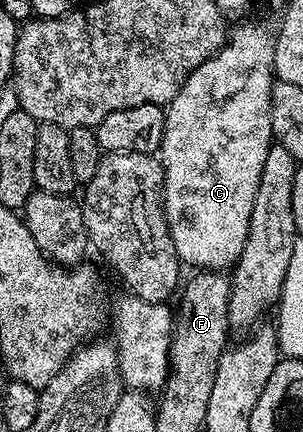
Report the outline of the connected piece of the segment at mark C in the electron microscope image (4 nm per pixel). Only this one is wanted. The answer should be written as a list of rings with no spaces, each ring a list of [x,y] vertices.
[[[253,18],[246,19],[237,29],[230,31],[225,47],[221,48],[203,66],[199,66],[189,75],[187,82],[175,94],[175,98],[165,108],[165,129],[163,130],[163,142],[159,149],[159,159],[165,171],[165,217],[171,234],[171,242],[175,242],[177,257],[182,265],[193,270],[229,270],[236,265],[237,259],[243,254],[243,246],[247,246],[247,234],[251,226],[251,210],[255,206],[255,193],[259,190],[259,174],[263,174],[263,161],[267,158],[267,150],[275,142],[273,127],[271,126],[271,98],[273,97],[273,85],[275,73],[275,46],[277,37],[274,29],[265,24],[256,24]]]

